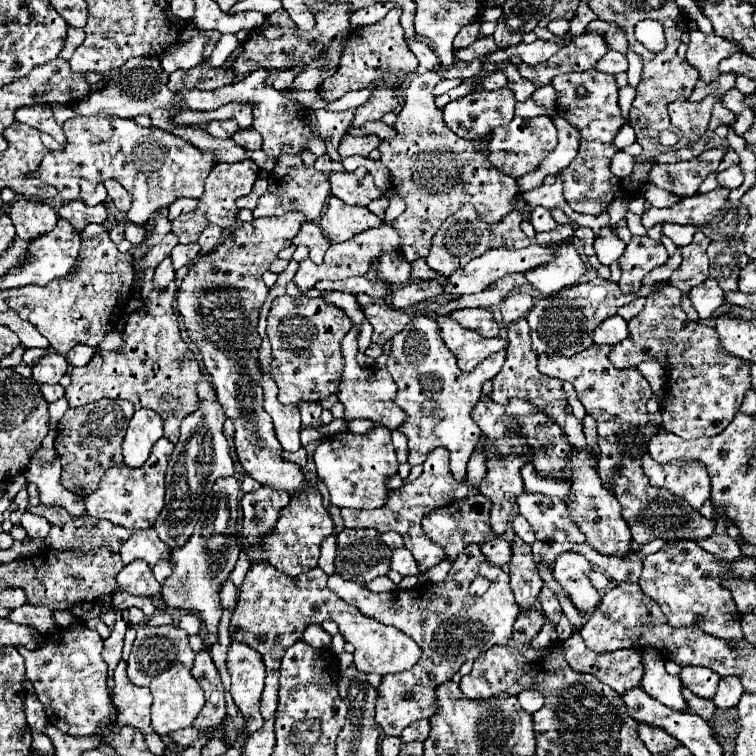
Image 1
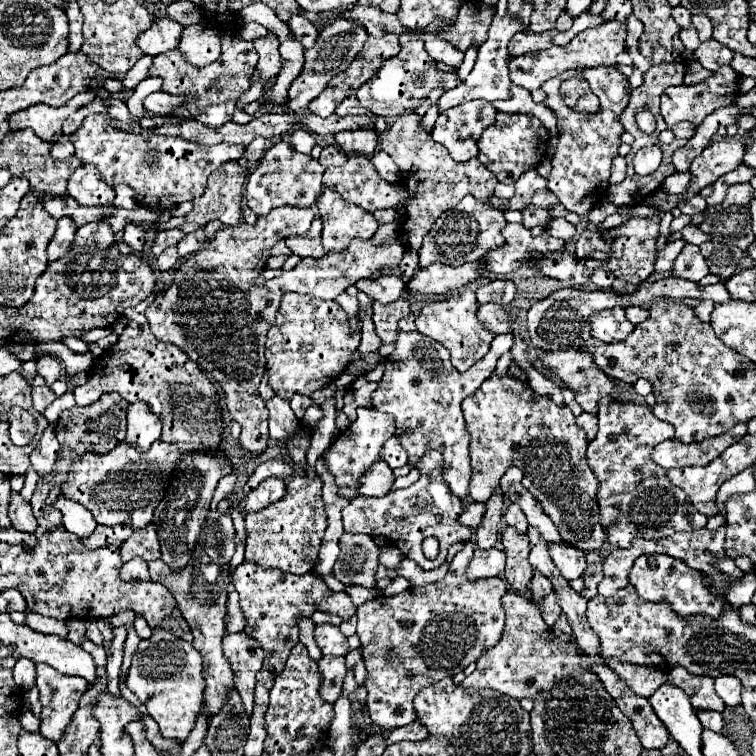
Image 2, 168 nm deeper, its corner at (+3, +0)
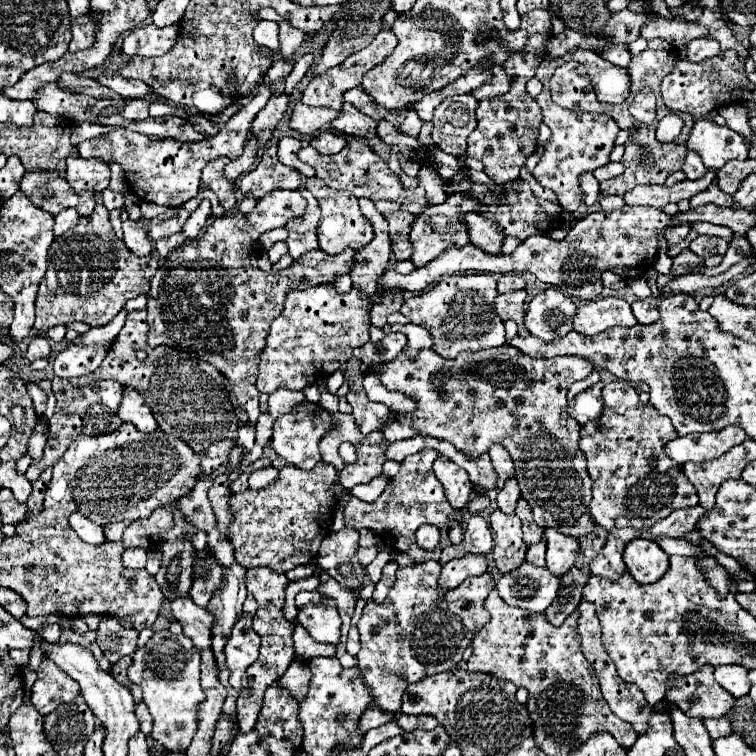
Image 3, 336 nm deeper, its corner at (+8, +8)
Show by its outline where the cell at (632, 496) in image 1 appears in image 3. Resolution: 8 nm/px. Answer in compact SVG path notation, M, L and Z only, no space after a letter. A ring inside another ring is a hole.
M612 382L604 386L602 392L604 410L602 416L594 422L588 422L580 428L580 448L588 460L588 474L592 478L592 502L590 514L592 518L606 528L650 528L654 522L666 518L670 512L678 508L688 508L698 504L698 494L690 480L684 476L682 468L666 456L664 444L678 438L670 418L662 416L652 404L642 404L638 400L638 392L630 382Z

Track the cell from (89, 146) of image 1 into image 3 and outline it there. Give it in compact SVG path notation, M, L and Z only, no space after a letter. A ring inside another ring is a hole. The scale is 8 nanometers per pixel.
M264 82L260 86L260 92L254 96L254 102L248 102L244 108L240 108L240 112L236 112L228 120L226 128L222 128L220 134L204 138L194 144L180 144L176 140L150 140L148 136L132 132L128 128L116 128L106 136L78 144L78 150L82 158L96 156L102 160L118 162L126 174L128 184L132 186L132 192L144 202L154 202L160 206L182 206L184 202L188 202L198 194L200 172L210 160L222 154L226 154L230 160L236 160L242 154L250 124L256 118L256 114L266 106L270 96L272 96L270 84Z

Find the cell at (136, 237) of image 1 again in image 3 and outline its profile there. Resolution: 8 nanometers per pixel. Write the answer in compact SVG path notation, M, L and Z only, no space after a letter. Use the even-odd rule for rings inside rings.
M126 220L124 222L124 244L136 256L148 256L154 250L154 242L148 238L144 222Z

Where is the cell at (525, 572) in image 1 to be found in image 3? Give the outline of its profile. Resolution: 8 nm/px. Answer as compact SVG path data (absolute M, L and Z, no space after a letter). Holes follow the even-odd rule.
M494 510L490 514L490 530L494 534L494 564L506 574L518 568L526 560L526 542L522 540L520 518L516 514L504 514Z

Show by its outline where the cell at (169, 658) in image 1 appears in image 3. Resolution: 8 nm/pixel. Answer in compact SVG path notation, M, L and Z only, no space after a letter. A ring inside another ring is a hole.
M170 630L154 632L146 646L134 652L128 678L142 688L144 704L154 716L150 736L166 750L186 750L198 726L198 706L204 700L200 688L200 650L184 634L172 634Z

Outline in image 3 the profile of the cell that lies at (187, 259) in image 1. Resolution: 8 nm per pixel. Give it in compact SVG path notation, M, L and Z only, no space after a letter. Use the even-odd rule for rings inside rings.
M202 200L200 206L190 214L190 220L184 224L184 230L182 230L182 232L184 232L190 240L196 238L196 236L200 236L202 230L206 228L206 222L208 222L210 214L212 214L210 202L208 202L208 200Z

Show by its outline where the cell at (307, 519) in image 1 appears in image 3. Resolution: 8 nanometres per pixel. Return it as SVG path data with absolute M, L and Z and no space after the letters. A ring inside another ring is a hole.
M320 462L312 470L284 466L278 478L262 490L244 490L232 494L228 508L232 520L228 524L228 540L234 546L236 562L244 568L266 566L286 574L300 564L314 564L320 542L332 530L338 472L332 464Z

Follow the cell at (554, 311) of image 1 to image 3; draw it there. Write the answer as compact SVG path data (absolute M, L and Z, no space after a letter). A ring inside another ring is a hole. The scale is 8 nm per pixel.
M548 288L532 298L524 316L524 328L540 338L554 340L572 330L572 316L576 304L566 298L558 288Z

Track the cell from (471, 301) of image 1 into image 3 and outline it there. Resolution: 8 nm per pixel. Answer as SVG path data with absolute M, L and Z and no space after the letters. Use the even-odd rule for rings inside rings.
M502 274L502 276L498 276L498 294L522 290L524 286L526 286L526 280L522 276L518 276L518 274Z

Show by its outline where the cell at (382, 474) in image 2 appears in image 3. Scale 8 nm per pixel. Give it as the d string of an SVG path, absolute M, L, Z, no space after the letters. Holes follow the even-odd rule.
M504 344L500 348L460 352L454 360L444 360L432 350L420 350L412 360L400 352L386 364L370 366L368 372L376 372L388 390L398 390L412 398L416 410L412 414L388 414L388 422L382 426L382 446L356 446L356 462L346 464L338 476L346 490L380 476L386 444L396 440L428 434L452 442L468 456L480 456L498 442L508 448L514 460L522 496L528 500L538 526L556 528L574 538L592 532L596 526L588 512L592 480L586 470L586 456L578 448L580 424L566 410L568 386L592 372L588 360L580 356L538 360ZM438 372L446 374L442 386L434 386L432 380Z

